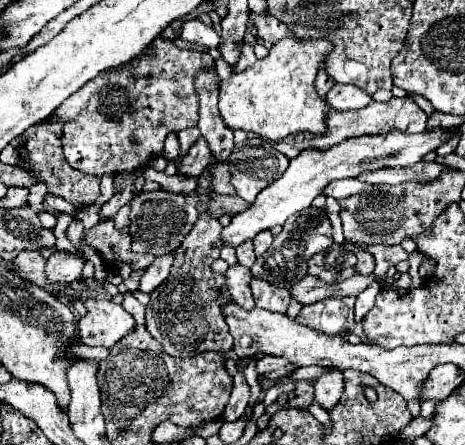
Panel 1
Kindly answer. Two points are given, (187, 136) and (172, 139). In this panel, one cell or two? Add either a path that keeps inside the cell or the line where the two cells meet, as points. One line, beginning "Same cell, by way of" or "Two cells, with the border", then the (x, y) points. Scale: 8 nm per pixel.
Two cells, with the border (169, 160), (174, 160), (175, 158), (179, 157), (180, 144), (178, 131)

